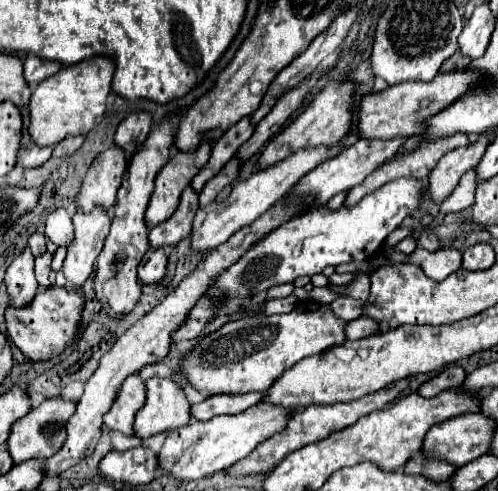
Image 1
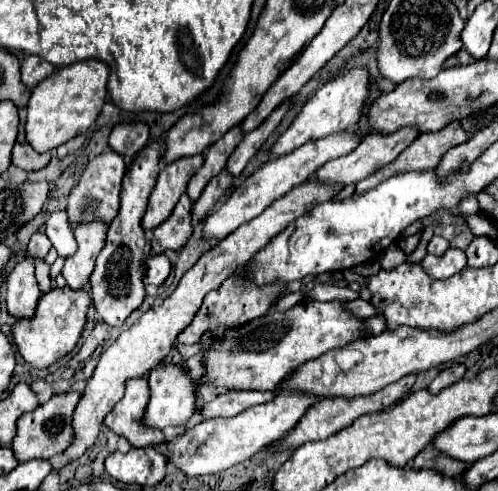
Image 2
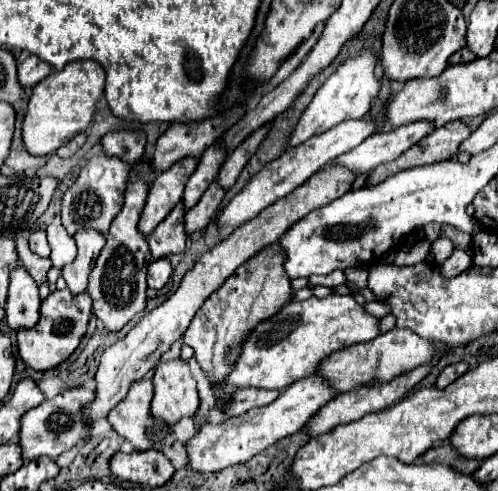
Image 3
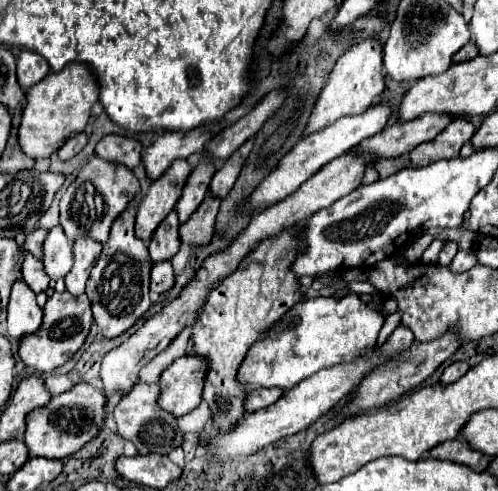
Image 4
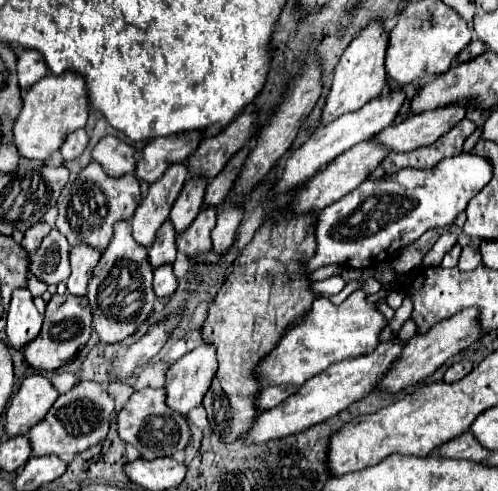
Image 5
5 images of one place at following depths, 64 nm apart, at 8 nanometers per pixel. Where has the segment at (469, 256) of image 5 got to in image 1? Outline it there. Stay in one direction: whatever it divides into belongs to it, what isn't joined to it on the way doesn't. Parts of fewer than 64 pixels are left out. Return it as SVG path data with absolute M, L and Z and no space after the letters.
M394 248L385 251L388 263L410 263L418 264L424 274L432 280L444 280L446 276L454 274L462 266L462 252L454 248L442 248L438 252L428 252L428 250L416 250L412 254L403 254Z

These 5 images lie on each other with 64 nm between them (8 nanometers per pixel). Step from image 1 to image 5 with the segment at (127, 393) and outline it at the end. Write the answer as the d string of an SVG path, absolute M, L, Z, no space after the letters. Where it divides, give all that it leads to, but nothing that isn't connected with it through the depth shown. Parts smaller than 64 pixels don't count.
M164 388L136 390L130 396L130 400L124 404L124 408L118 412L118 434L120 434L120 438L124 442L132 444L142 454L142 458L146 458L146 460L172 456L178 450L184 450L192 440L186 418L182 414L178 414L178 412L172 412L166 406Z

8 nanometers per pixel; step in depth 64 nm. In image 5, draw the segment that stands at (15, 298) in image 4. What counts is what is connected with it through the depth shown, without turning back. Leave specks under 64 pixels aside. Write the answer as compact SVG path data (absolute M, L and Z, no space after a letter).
M14 290L6 324L8 344L14 350L22 350L28 342L32 342L40 334L40 328L42 328L42 316L38 314L30 292Z

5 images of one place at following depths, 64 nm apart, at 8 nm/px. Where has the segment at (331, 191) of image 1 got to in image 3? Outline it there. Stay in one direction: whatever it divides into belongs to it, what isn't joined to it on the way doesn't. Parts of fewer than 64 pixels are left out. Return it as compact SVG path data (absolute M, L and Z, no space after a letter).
M424 120L400 128L388 128L384 132L376 132L374 136L368 136L362 144L358 144L358 148L352 148L350 152L338 156L334 162L354 170L360 176L362 172L372 172L378 164L396 160L402 152L420 142L432 130L432 124L424 124Z

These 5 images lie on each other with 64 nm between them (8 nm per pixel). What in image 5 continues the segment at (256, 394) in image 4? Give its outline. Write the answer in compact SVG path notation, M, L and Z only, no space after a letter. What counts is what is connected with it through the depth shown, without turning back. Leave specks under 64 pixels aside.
M264 386L262 388L262 394L258 398L258 408L260 410L270 410L270 408L276 408L278 404L282 404L288 396L296 394L298 388L292 388L292 386Z

